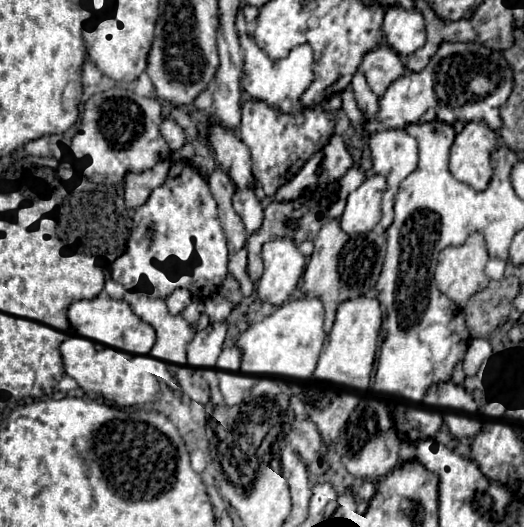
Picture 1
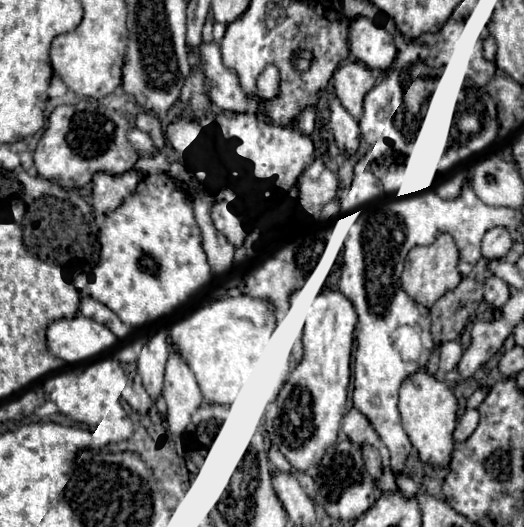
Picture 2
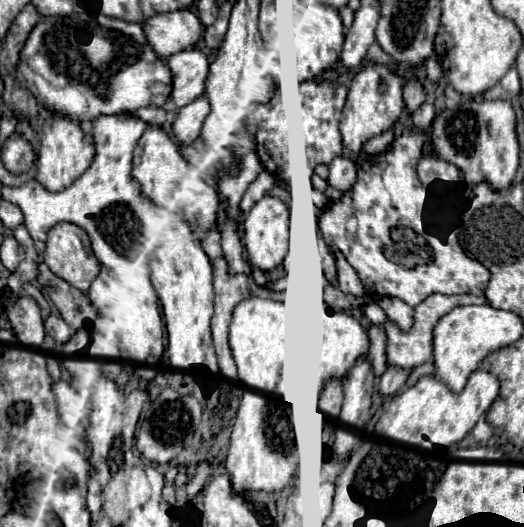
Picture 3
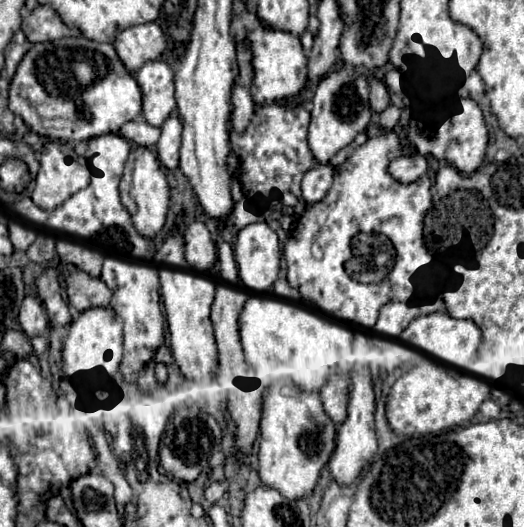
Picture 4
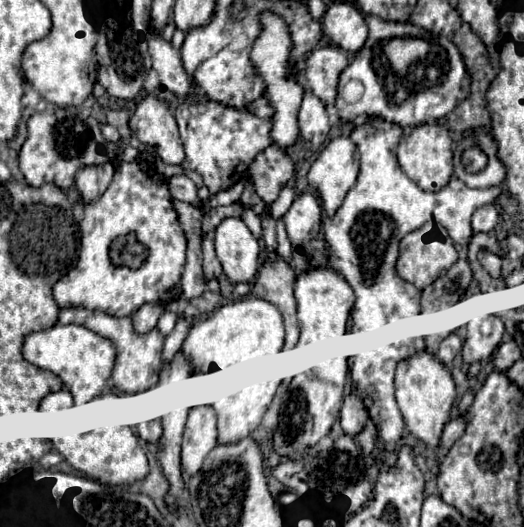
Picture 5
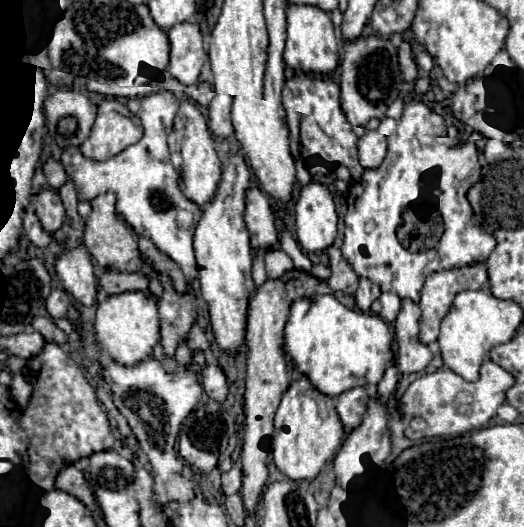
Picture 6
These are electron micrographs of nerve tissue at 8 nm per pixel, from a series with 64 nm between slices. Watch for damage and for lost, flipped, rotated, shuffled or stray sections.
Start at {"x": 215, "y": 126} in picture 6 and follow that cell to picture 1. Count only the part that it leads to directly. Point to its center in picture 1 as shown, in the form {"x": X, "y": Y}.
{"x": 367, "y": 101}

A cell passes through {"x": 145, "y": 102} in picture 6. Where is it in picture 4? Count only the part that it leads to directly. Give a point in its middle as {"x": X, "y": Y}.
{"x": 95, "y": 221}

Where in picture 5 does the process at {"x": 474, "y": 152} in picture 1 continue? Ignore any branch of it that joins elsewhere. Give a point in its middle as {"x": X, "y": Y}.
{"x": 425, "y": 155}

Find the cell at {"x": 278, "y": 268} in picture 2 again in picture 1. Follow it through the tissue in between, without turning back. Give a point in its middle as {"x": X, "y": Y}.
{"x": 341, "y": 266}

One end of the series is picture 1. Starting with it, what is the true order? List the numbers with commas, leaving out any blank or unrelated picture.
1, 2, 5, 3, 4, 6

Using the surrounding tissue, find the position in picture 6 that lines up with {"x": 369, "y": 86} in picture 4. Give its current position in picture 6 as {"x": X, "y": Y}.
{"x": 394, "y": 61}

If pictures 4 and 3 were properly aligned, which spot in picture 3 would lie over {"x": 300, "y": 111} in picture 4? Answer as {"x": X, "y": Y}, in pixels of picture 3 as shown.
{"x": 337, "y": 90}

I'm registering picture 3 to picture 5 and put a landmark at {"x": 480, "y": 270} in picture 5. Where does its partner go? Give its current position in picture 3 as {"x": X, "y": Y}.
{"x": 22, "y": 271}

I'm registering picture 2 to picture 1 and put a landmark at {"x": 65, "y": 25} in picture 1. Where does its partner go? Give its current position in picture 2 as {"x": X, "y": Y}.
{"x": 36, "y": 42}

